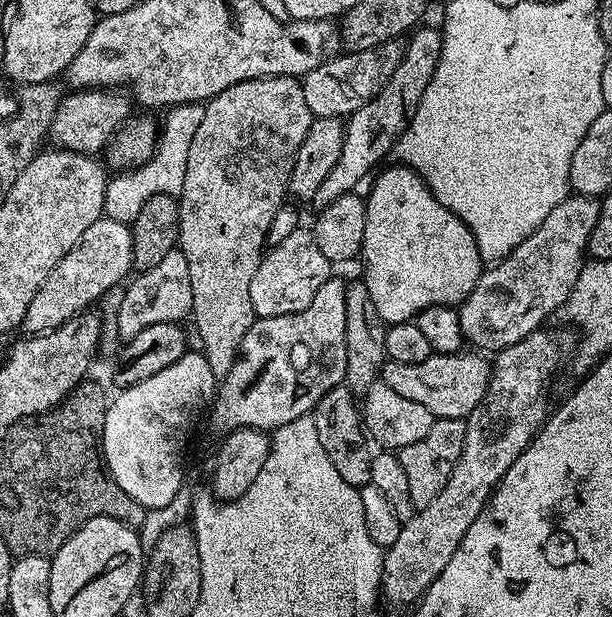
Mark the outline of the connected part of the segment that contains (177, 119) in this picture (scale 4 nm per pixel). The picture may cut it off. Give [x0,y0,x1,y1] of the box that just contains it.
[104,102,205,224]

